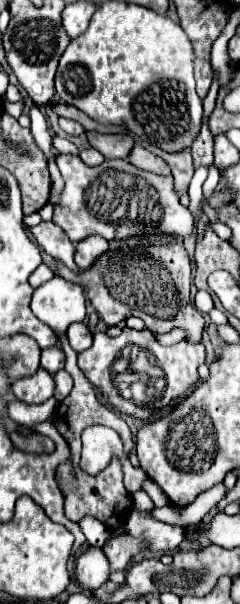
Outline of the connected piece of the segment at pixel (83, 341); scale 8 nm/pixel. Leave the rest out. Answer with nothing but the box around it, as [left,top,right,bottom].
[68,322,92,352]

